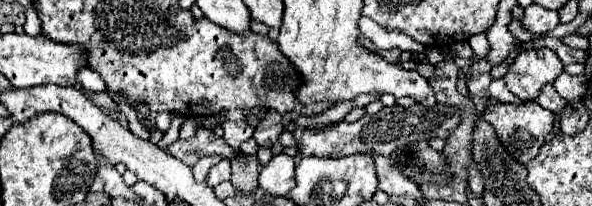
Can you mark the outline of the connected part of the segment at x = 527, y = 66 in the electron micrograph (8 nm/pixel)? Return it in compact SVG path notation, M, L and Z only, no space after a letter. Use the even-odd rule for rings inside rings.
M529 49L521 51L509 73L503 77L509 91L521 101L537 99L543 85L553 83L563 71L563 63L555 51L549 49Z

